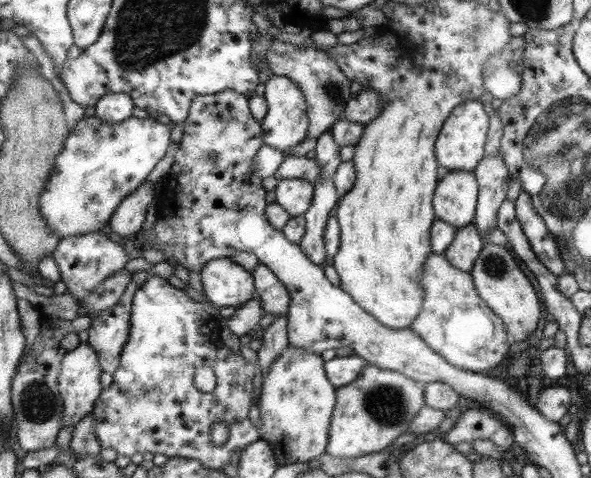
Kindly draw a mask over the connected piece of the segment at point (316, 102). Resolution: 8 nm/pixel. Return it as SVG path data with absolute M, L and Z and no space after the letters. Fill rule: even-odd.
M274 38L266 50L266 58L272 75L293 79L305 94L311 121L310 138L328 132L338 119L343 118L347 101L353 96L349 89L351 80L325 51L311 45L300 46Z

